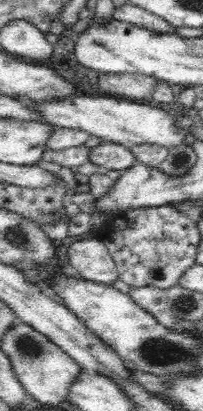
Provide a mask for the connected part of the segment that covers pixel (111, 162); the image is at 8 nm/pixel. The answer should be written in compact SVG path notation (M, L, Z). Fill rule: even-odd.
M106 141L90 148L89 161L108 170L126 170L136 162L128 145Z

